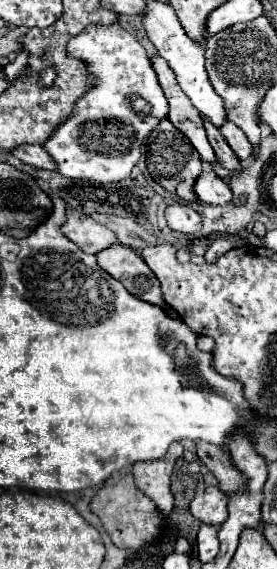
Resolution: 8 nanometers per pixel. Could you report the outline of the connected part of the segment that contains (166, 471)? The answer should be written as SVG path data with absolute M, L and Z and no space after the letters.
M174 442L166 454L166 458L150 460L150 462L138 462L132 468L136 486L154 500L154 504L168 516L174 504L172 492L170 492L170 476L176 458L180 458L184 452L180 442Z

